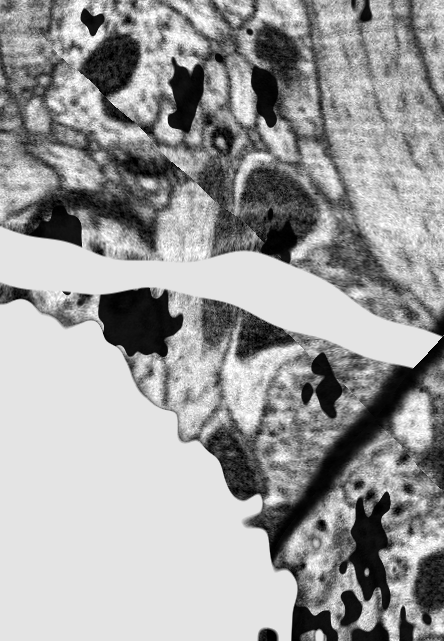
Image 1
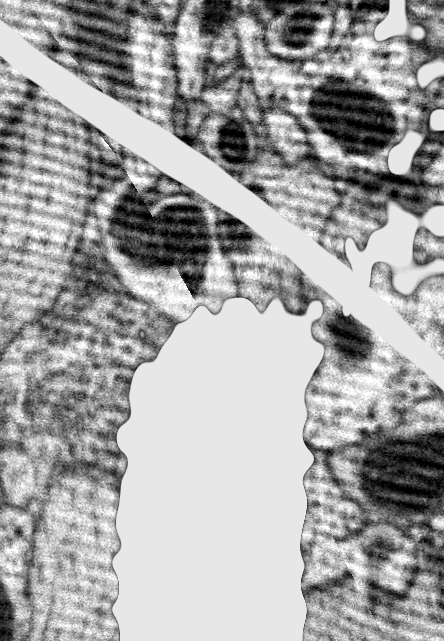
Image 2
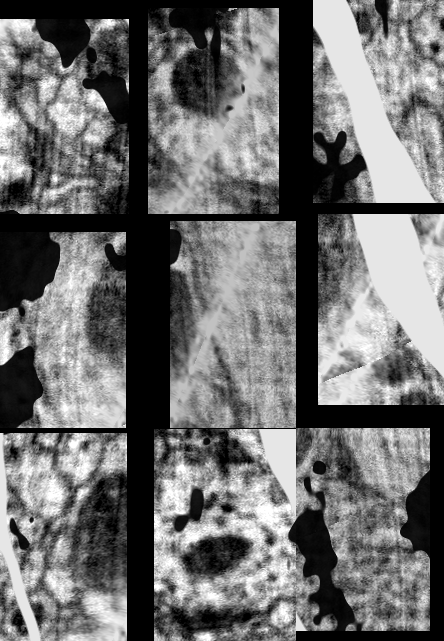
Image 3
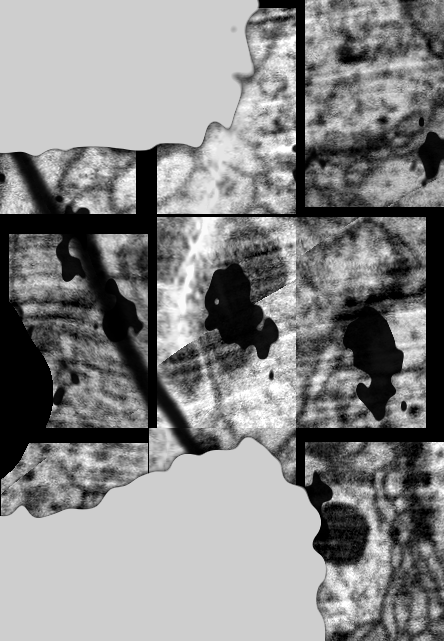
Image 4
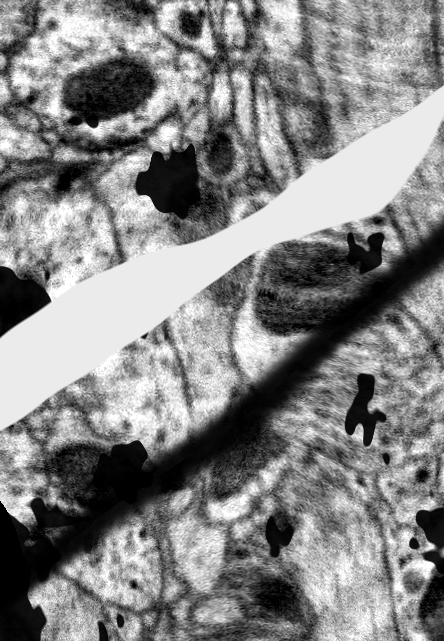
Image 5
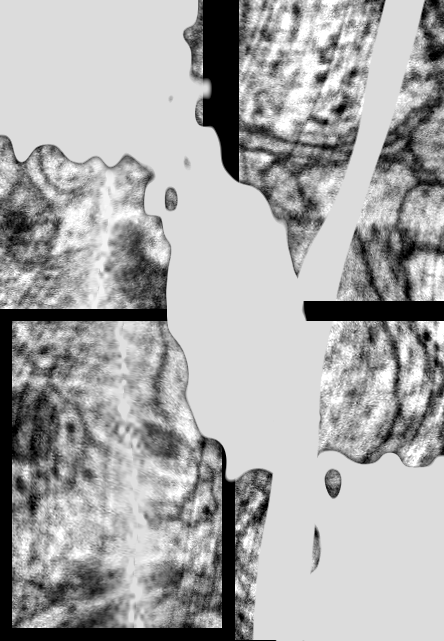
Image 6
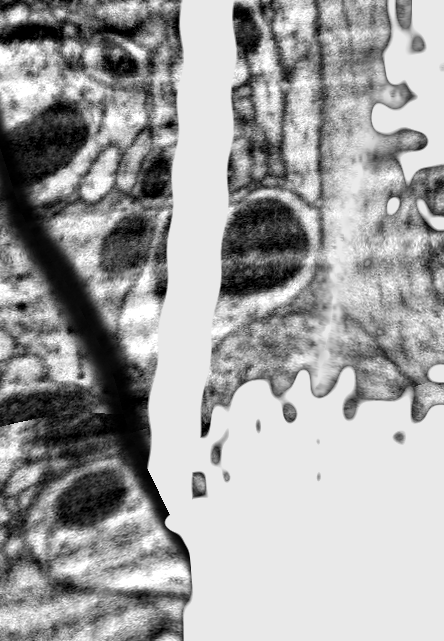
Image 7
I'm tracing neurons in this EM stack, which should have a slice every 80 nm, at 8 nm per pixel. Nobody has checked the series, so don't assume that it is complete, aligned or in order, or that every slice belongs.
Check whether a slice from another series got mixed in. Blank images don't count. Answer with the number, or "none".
none

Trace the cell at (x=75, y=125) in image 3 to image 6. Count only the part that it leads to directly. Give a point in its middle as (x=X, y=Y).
(x=202, y=504)

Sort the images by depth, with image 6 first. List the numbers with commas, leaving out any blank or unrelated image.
6, 4, 3, 1, 5, 7, 2

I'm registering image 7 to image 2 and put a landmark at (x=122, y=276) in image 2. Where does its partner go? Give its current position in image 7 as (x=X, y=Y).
(x=281, y=301)

